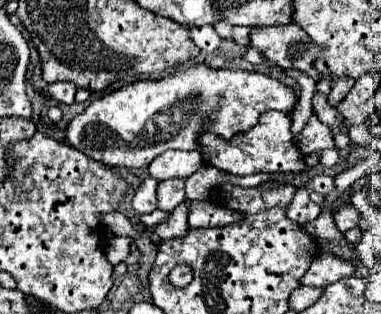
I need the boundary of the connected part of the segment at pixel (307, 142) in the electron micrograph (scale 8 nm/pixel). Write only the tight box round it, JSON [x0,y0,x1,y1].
[299,114,335,156]

